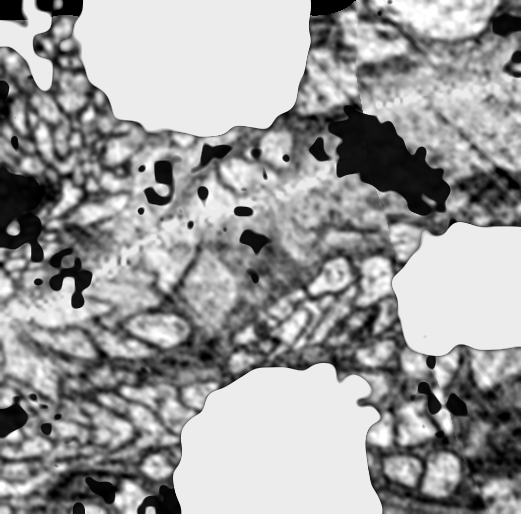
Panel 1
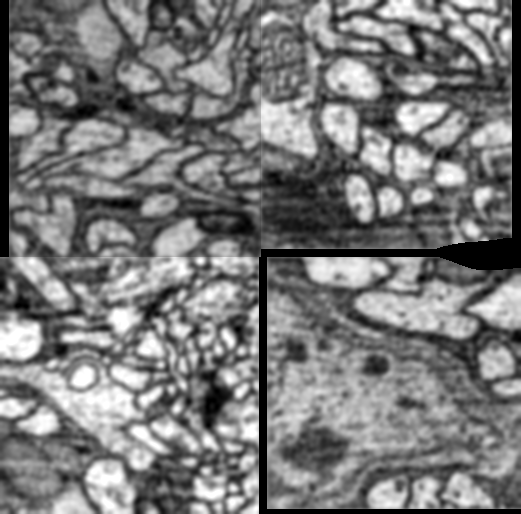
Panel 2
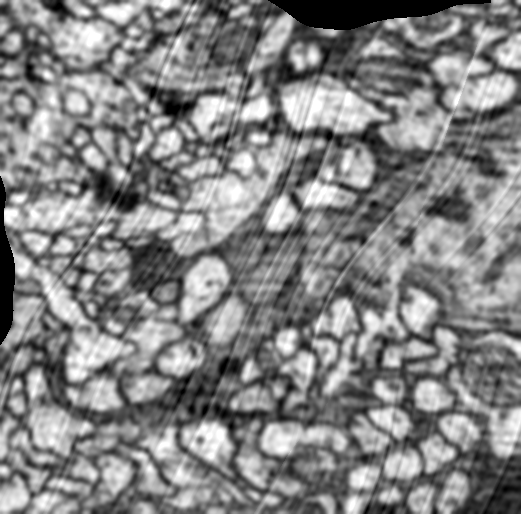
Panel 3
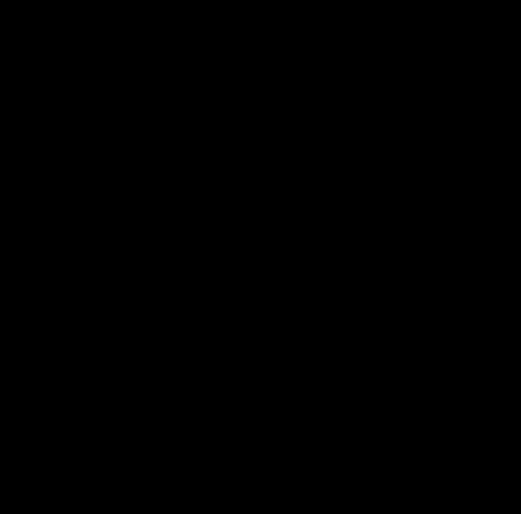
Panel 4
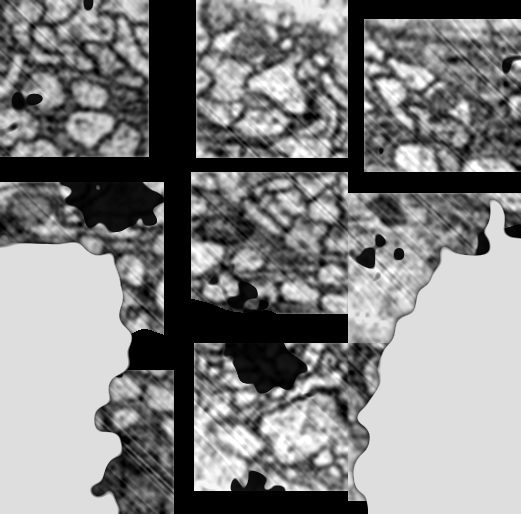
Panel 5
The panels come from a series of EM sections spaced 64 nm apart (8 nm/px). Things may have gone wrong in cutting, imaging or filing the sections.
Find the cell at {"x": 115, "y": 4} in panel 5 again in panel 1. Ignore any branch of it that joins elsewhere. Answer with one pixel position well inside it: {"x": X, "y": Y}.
{"x": 336, "y": 276}

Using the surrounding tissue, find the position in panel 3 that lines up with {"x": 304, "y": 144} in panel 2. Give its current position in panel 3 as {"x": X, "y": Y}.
{"x": 502, "y": 446}

